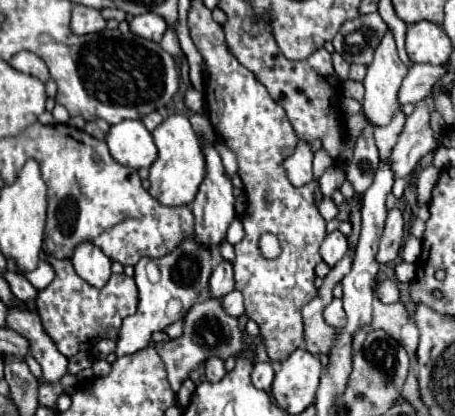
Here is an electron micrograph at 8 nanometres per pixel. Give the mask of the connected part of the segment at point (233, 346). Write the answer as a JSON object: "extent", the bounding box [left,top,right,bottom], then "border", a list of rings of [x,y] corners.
{"extent":[154,298,250,392],"border":[[[204,298],[200,302],[196,302],[188,314],[184,316],[184,334],[180,338],[174,340],[164,340],[164,342],[156,342],[154,348],[160,354],[160,358],[166,364],[168,370],[168,380],[174,392],[178,392],[180,384],[190,376],[192,370],[196,370],[202,362],[208,360],[208,356],[220,356],[220,360],[226,360],[230,356],[240,356],[244,354],[250,344],[244,340],[244,330],[238,326],[238,318],[230,316],[224,308],[222,308],[222,300],[220,298]]]}

